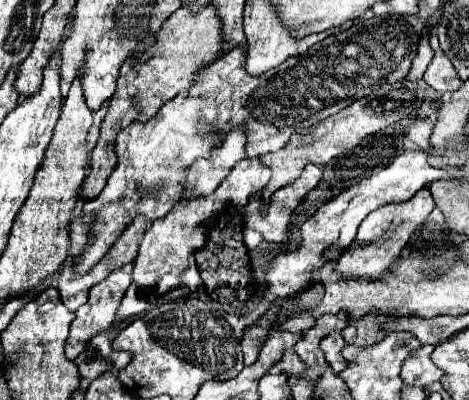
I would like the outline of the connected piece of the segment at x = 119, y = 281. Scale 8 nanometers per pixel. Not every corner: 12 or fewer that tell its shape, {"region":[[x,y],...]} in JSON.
{"region":[[114,269],[90,289],[70,323],[70,343],[86,343],[108,329],[132,283]]}

